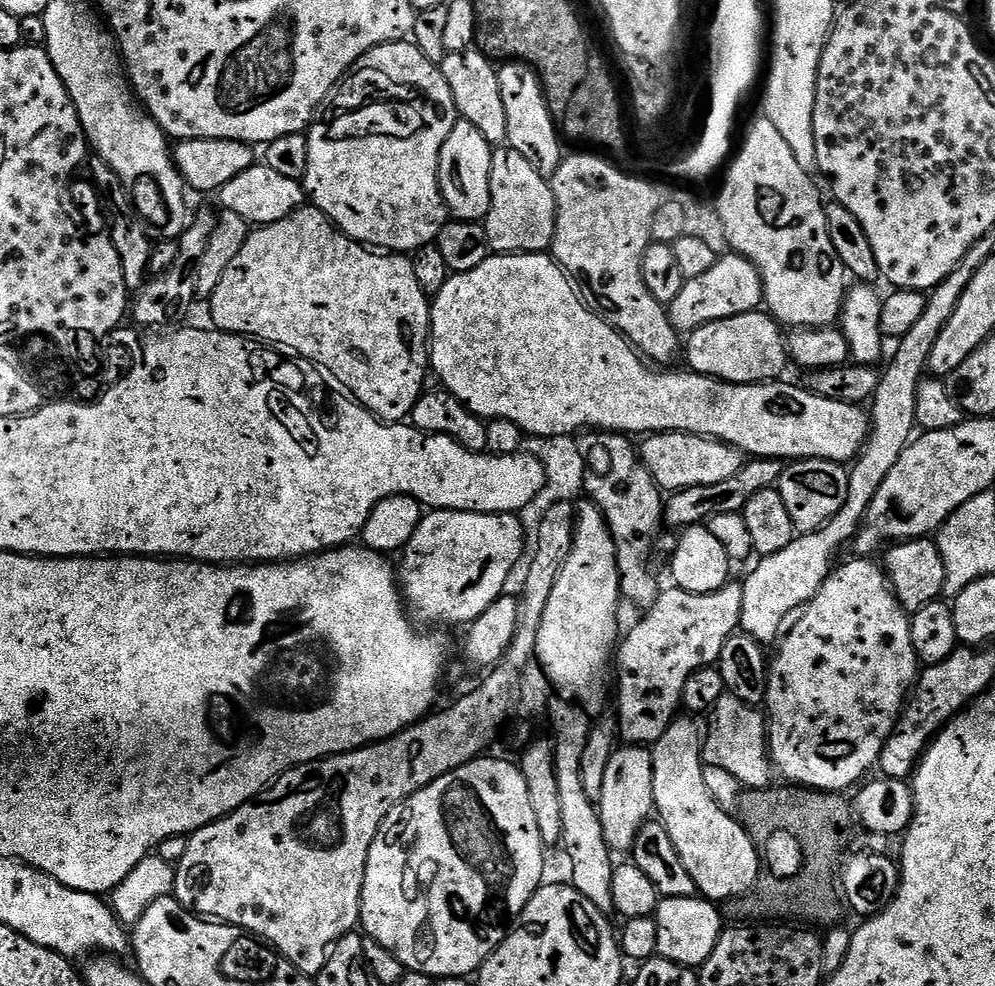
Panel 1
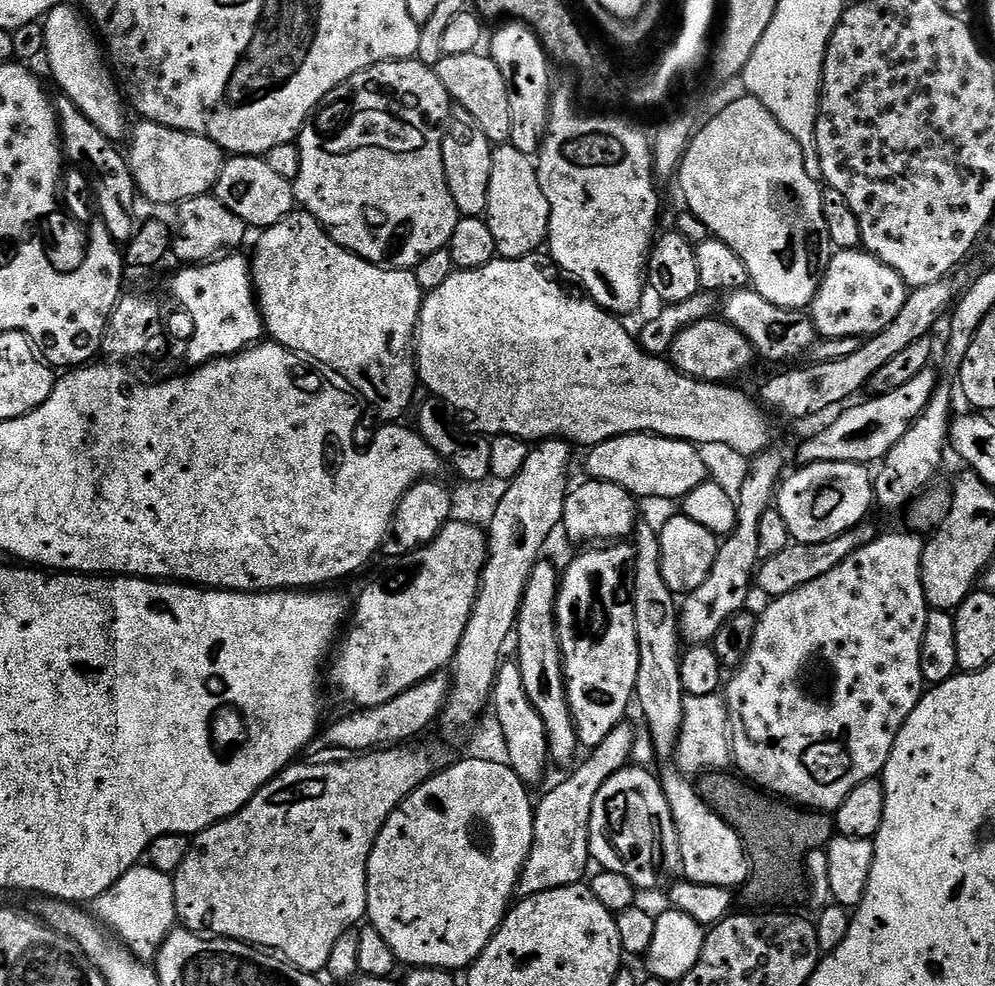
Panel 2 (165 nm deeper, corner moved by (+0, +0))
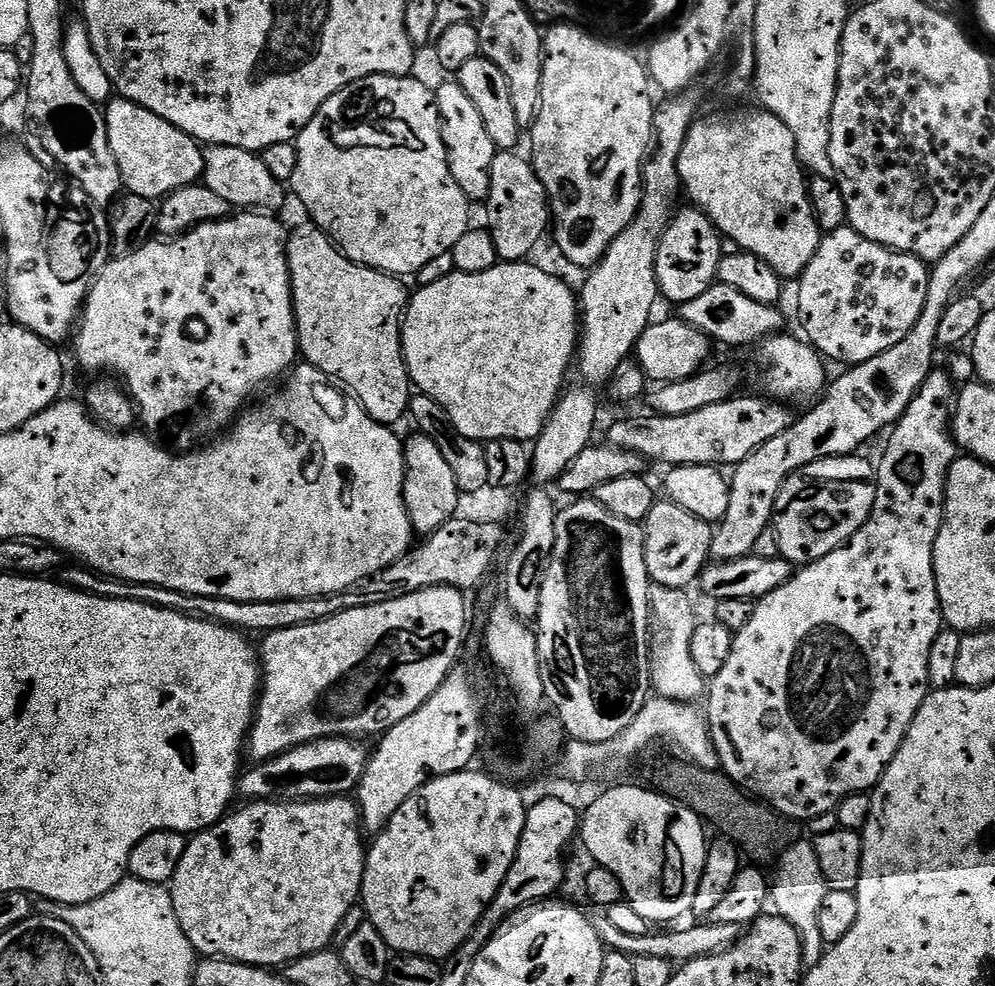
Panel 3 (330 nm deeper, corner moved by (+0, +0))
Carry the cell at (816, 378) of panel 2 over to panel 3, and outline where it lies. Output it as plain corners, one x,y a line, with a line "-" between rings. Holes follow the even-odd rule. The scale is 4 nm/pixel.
736,394
731,399
694,410
694,414
658,416
647,414
637,420
620,420
608,428
607,443
644,457
645,461
657,460
663,466
677,464
710,464
735,466
754,454
758,446
766,446
770,438
782,434
791,426
794,413
787,403
760,396

